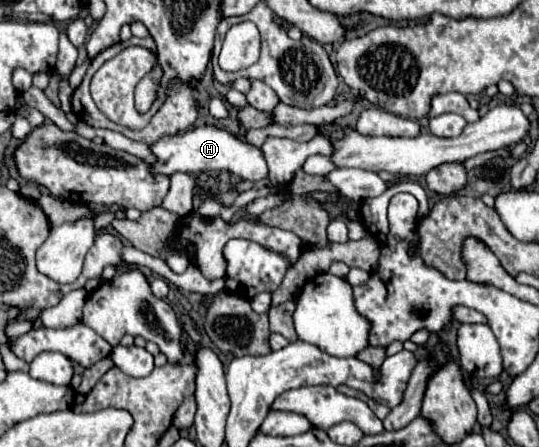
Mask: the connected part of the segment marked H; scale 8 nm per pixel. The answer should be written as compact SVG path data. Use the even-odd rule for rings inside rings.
M198 126L192 130L186 130L182 134L174 134L174 136L162 136L158 142L150 144L150 152L156 158L154 164L150 164L150 174L152 176L172 176L176 172L184 172L184 174L198 174L198 172L210 172L210 170L230 170L232 174L250 180L250 182L258 182L262 178L268 176L268 166L264 160L262 150L250 146L248 142L244 142L242 138L214 128L214 126Z

